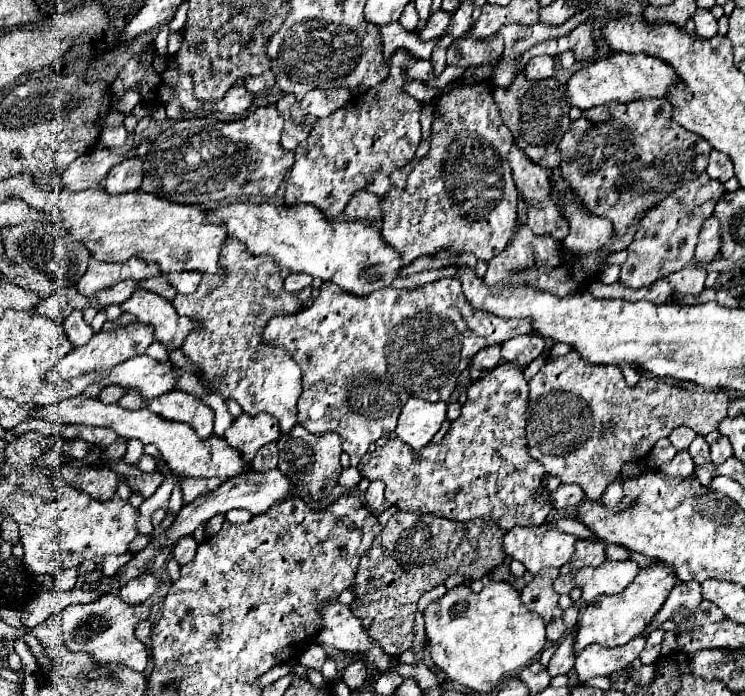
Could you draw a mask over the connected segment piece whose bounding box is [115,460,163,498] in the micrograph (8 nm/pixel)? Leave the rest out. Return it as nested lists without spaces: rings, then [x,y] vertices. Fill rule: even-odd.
[[[117,462],[115,464],[115,472],[119,476],[125,476],[127,482],[129,482],[129,488],[135,490],[135,492],[141,492],[143,498],[149,498],[151,494],[155,494],[155,490],[161,486],[163,482],[163,476],[159,472],[153,472],[153,474],[145,474],[141,472],[139,468],[135,466],[129,466],[127,462]]]

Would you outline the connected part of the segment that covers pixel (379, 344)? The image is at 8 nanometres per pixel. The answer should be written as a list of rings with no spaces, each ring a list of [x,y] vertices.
[[[441,278],[413,290],[383,288],[369,294],[369,298],[355,298],[337,284],[327,282],[305,312],[273,316],[263,330],[263,342],[283,346],[301,366],[303,394],[299,414],[303,428],[311,434],[337,432],[343,440],[343,450],[351,456],[351,464],[357,466],[371,444],[395,430],[397,416],[411,396],[421,396],[427,402],[447,402],[457,386],[457,378],[479,350],[529,332],[531,322],[505,320],[471,310],[459,282],[453,278]]]

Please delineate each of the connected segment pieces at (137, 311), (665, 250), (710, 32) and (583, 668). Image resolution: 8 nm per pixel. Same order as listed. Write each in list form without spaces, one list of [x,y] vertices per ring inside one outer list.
[[[137,290],[127,302],[121,304],[123,312],[131,312],[141,324],[153,326],[155,340],[167,350],[179,350],[193,330],[201,330],[201,322],[179,316],[173,304],[147,290]]]
[[[703,172],[699,174],[699,178],[687,182],[681,190],[667,196],[659,206],[649,210],[641,220],[637,236],[627,248],[629,258],[621,266],[621,284],[629,288],[643,288],[651,286],[659,278],[665,278],[685,268],[693,260],[697,236],[703,222],[713,214],[715,202],[723,194],[723,184],[719,180],[711,180],[707,172]]]
[[[699,8],[693,16],[693,22],[695,22],[695,32],[701,38],[713,38],[717,34],[717,20],[713,18],[713,14],[709,10]]]
[[[639,634],[639,638],[633,638],[631,642],[615,648],[591,644],[583,652],[577,654],[575,670],[579,674],[579,680],[589,680],[595,676],[609,676],[611,672],[627,668],[635,658],[639,658],[639,652],[645,646],[647,634]]]

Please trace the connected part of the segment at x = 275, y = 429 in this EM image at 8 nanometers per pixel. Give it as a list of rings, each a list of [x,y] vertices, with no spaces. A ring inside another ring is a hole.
[[[241,414],[225,430],[225,440],[229,442],[231,448],[239,450],[247,466],[245,470],[251,468],[257,450],[269,442],[275,442],[279,436],[281,436],[279,424],[269,414],[259,414],[259,416]]]

